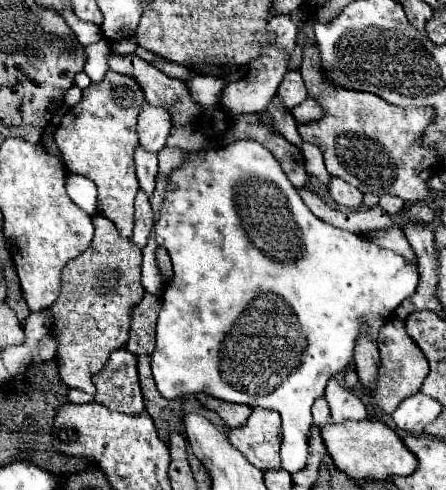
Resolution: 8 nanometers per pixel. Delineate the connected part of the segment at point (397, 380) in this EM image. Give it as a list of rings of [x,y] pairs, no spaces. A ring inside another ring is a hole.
[[[391,318],[379,332],[379,354],[381,354],[381,366],[379,366],[379,380],[375,388],[375,402],[385,414],[393,414],[397,406],[417,394],[421,390],[421,384],[425,382],[429,374],[429,364],[425,356],[419,352],[419,348],[413,344],[413,340],[405,332],[405,324],[397,318]]]

